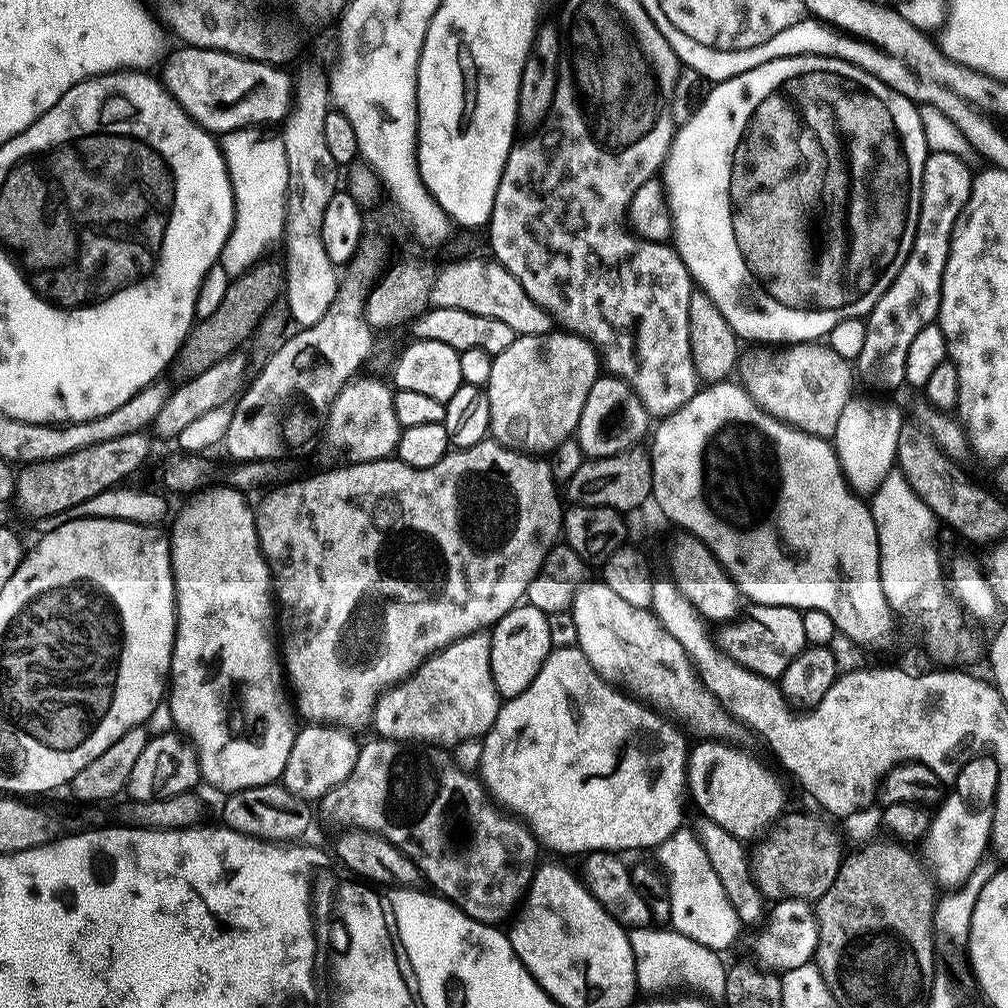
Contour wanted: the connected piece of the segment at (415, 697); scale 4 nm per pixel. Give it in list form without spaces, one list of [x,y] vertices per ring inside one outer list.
[[[481,630],[472,632],[462,639],[456,640],[452,644],[432,653],[407,679],[392,684],[387,690],[380,692],[374,707],[374,724],[376,720],[376,728],[381,737],[390,740],[399,740],[401,742],[427,742],[432,746],[455,746],[461,744],[463,740],[471,740],[473,738],[483,737],[492,728],[492,723],[498,718],[500,713],[500,705],[502,697],[500,691],[494,686],[494,678],[490,670],[490,646],[492,645],[492,637],[487,631]]]

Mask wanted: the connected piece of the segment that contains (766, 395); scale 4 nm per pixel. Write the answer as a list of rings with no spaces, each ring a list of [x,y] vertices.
[[[796,342],[784,346],[781,352],[767,352],[760,346],[757,352],[741,355],[738,376],[742,387],[764,411],[801,432],[832,438],[841,417],[842,408],[854,396],[854,368],[824,342]]]

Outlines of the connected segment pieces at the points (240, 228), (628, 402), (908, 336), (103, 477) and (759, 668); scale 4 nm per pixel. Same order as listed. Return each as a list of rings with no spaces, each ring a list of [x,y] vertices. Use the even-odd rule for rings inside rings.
[[[259,127],[239,128],[236,132],[223,133],[219,141],[224,161],[228,167],[228,177],[232,183],[232,197],[236,203],[236,220],[232,223],[232,232],[224,243],[218,261],[235,278],[240,273],[252,267],[265,255],[264,252],[275,240],[279,241],[284,235],[284,215],[288,205],[288,159],[286,158],[286,146],[283,135],[267,136],[267,131]]]
[[[604,374],[597,377],[590,388],[574,436],[587,459],[610,457],[637,445],[639,439],[649,431],[648,420],[650,414],[630,382],[614,374]]]
[[[929,151],[924,163],[924,173],[922,174],[922,198],[920,199],[918,226],[914,234],[912,249],[902,266],[902,270],[898,270],[894,282],[890,282],[890,286],[882,294],[882,298],[878,298],[878,302],[872,307],[866,318],[866,341],[856,361],[857,375],[859,377],[861,375],[866,383],[880,388],[896,388],[900,384],[903,385],[905,383],[905,364],[910,343],[914,342],[914,337],[920,330],[939,317],[942,280],[950,254],[952,231],[970,198],[973,175],[973,169],[968,169],[968,164],[962,157],[955,156],[952,152]]]
[[[147,431],[125,434],[111,438],[110,442],[86,446],[57,460],[23,465],[16,472],[14,504],[26,515],[34,516],[35,521],[60,515],[71,508],[83,509],[84,504],[96,494],[123,485],[127,476],[134,475],[147,462],[153,440],[148,435]]]
[[[756,604],[753,609],[752,616],[745,615],[735,622],[725,623],[720,636],[718,632],[718,643],[742,667],[767,680],[776,680],[783,676],[786,666],[790,666],[790,662],[794,662],[809,643],[808,628],[804,625],[805,613],[799,608],[773,604]]]

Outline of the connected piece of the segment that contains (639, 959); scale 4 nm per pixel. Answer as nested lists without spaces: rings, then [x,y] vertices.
[[[671,926],[631,929],[628,932],[628,941],[634,950],[636,982],[643,991],[645,988],[648,994],[654,994],[658,988],[668,988],[671,984],[689,984],[690,987],[697,988],[700,991],[697,993],[703,994],[709,1001],[723,1001],[728,969],[725,961],[720,961],[721,953],[702,946],[702,942],[694,942],[694,938],[677,932]]]

